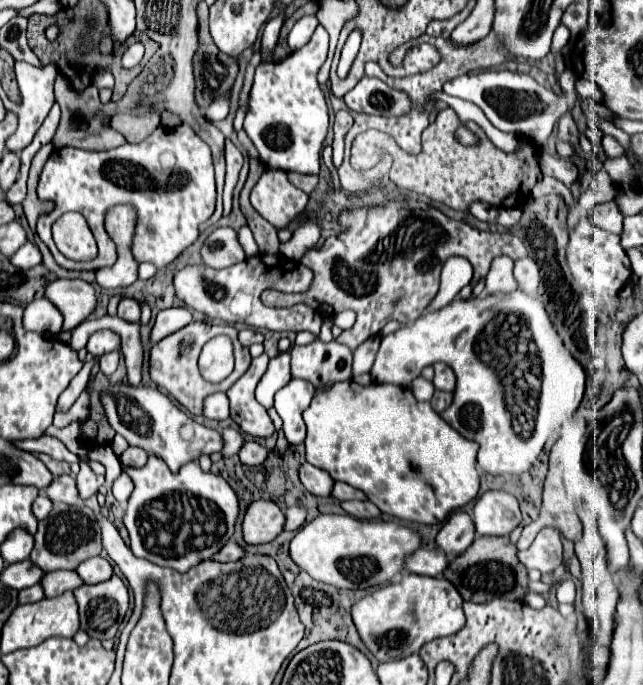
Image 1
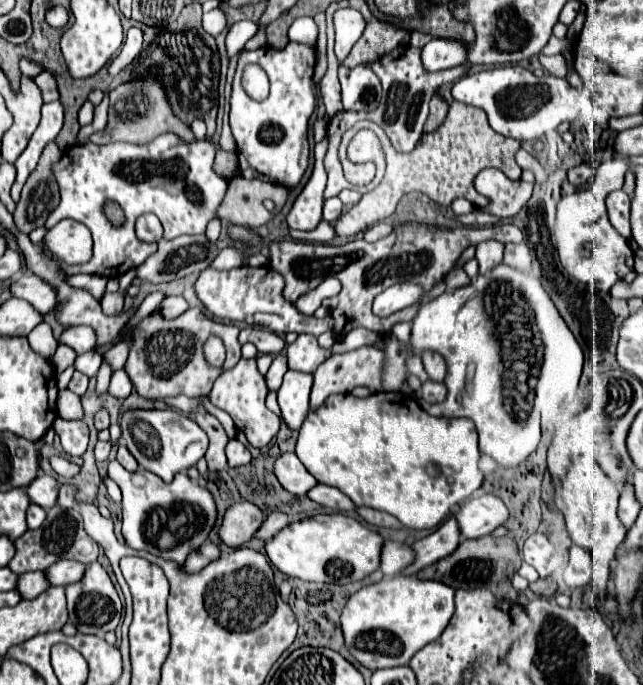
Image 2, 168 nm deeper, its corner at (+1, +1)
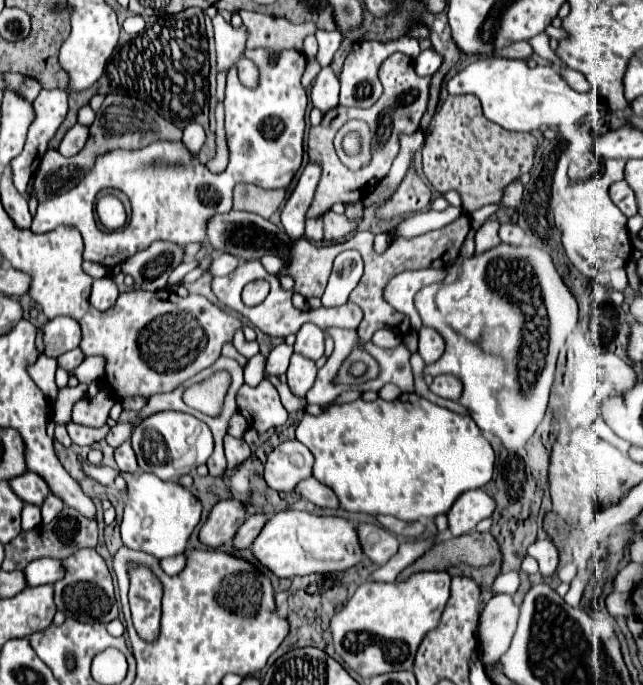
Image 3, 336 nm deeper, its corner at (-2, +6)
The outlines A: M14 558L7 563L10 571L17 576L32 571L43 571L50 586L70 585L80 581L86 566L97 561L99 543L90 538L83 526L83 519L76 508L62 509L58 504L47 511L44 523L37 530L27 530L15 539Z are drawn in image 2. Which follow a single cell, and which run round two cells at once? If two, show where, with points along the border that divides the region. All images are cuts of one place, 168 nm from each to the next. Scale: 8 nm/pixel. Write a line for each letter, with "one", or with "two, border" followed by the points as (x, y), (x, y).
A: two, border (85, 566), (73, 559), (60, 559), (50, 564), (44, 571)

